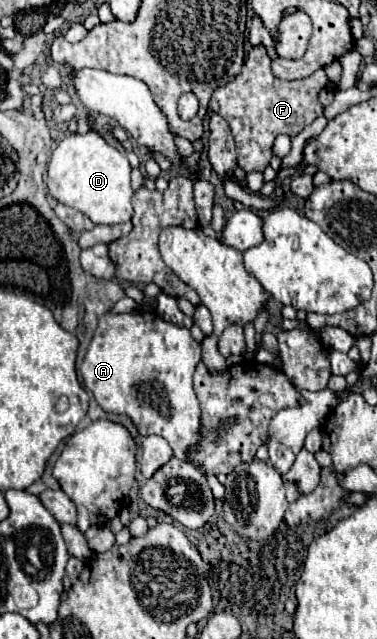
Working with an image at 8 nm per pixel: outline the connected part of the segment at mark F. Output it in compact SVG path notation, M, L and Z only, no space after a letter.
M257 46L247 54L247 60L243 64L241 74L235 80L231 80L229 84L225 84L223 88L217 88L213 92L209 106L215 114L223 116L231 126L231 132L233 132L235 144L237 144L239 166L245 172L263 172L271 162L271 156L273 156L271 148L273 148L273 142L279 134L297 136L315 118L319 118L323 114L323 106L319 104L319 92L325 86L327 86L327 76L325 76L324 68L320 68L315 74L311 74L309 78L303 78L303 80L279 80L279 78L275 78L271 72L271 58L267 56L267 50L263 46Z

